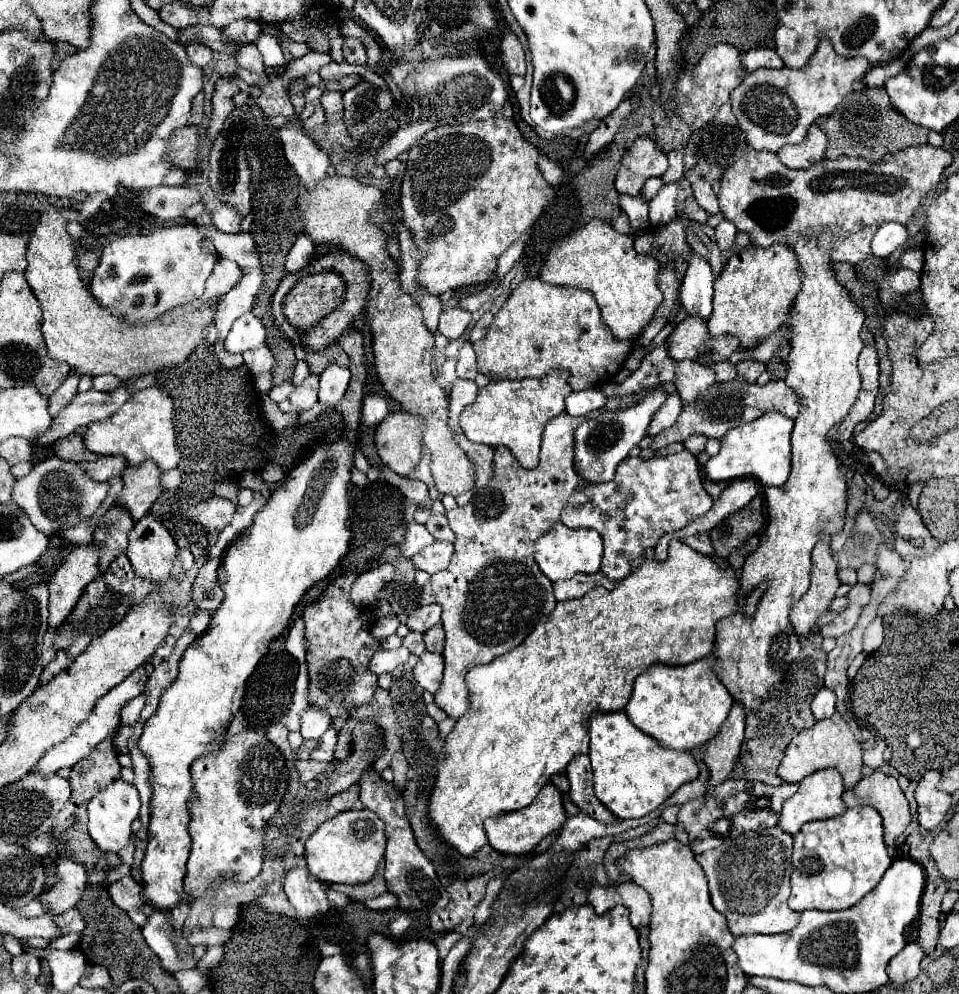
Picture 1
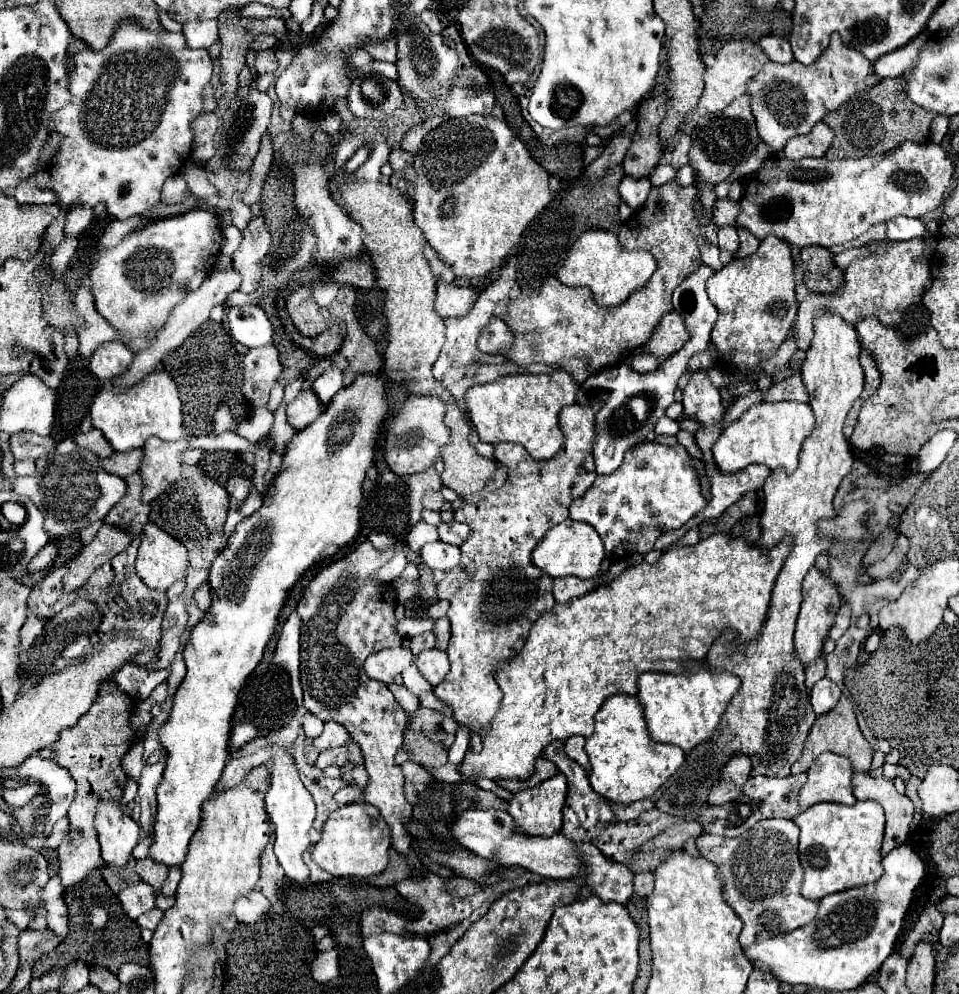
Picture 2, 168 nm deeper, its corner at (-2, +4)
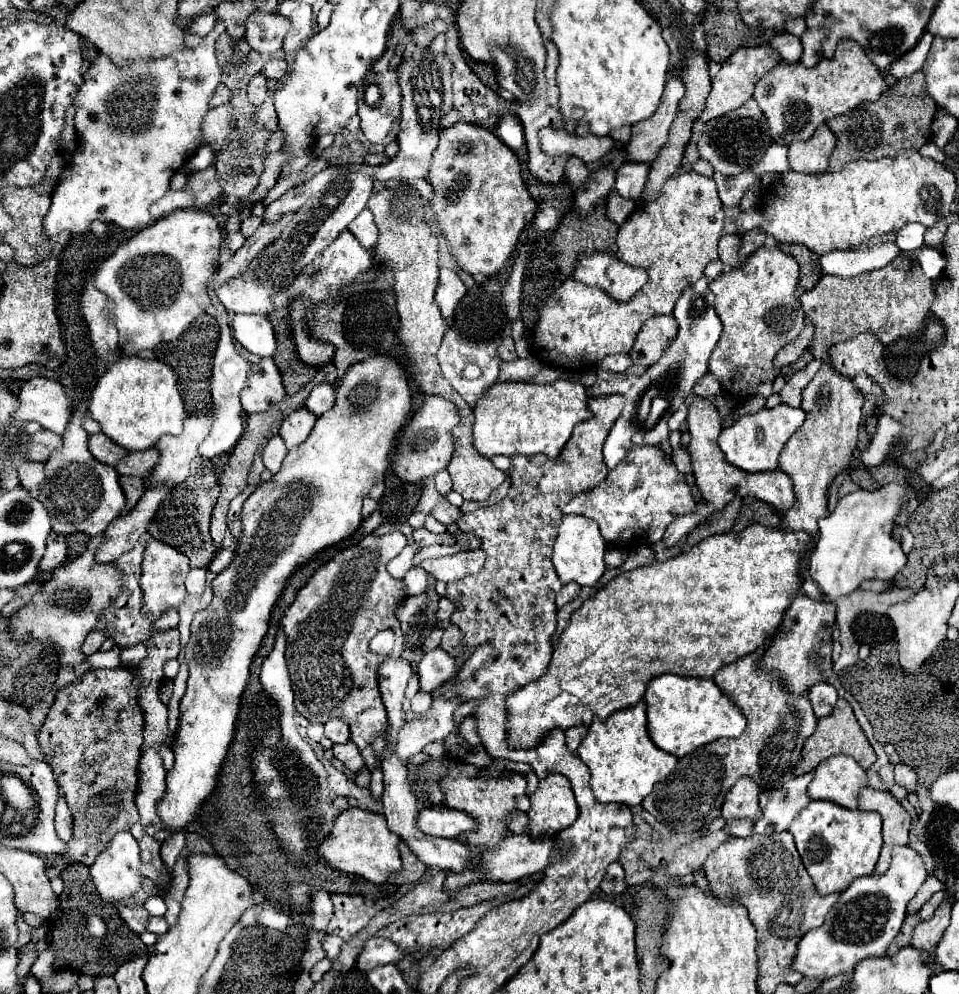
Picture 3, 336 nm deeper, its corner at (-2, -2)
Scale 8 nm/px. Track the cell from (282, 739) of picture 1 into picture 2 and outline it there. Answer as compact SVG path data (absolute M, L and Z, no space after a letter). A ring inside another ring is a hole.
M286 749L278 751L276 763L272 767L270 789L266 793L266 813L268 813L268 819L274 827L274 853L278 857L278 863L286 871L286 877L290 877L298 883L306 883L308 881L308 867L302 861L302 853L310 845L308 833L312 829L316 805L312 801L312 795L302 785L302 781L298 777L296 763L288 757Z

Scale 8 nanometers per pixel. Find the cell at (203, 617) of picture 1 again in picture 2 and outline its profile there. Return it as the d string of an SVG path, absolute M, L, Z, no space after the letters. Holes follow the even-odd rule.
M206 585L198 587L198 589L196 589L196 593L194 593L194 599L196 599L198 607L200 607L202 611L206 611L206 609L210 607L210 603L212 603L212 597L210 597L210 589L208 589Z

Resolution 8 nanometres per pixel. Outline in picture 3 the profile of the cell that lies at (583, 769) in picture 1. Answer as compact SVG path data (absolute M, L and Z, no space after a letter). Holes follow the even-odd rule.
M572 727L570 731L566 731L566 747L570 753L576 755L576 749L582 743L586 731L588 731L588 727Z

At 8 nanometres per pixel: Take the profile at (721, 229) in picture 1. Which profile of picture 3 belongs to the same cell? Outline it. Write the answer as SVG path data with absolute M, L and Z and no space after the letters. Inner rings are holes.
M732 233L732 235L722 235L720 243L718 243L718 253L720 253L720 261L728 267L738 267L742 265L742 257L740 257L740 235Z

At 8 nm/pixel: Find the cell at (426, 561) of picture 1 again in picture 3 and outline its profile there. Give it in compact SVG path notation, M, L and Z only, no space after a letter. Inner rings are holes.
M480 549L478 551L460 551L450 557L422 561L422 569L444 583L458 581L466 575L478 573L482 569L482 565L484 565L484 551L480 551Z

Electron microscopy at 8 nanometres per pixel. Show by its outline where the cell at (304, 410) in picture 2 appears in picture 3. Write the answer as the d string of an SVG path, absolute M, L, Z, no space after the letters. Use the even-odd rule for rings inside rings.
M306 407L292 411L280 425L280 437L284 439L286 447L290 449L300 445L310 435L314 423L316 423L316 415L310 413Z

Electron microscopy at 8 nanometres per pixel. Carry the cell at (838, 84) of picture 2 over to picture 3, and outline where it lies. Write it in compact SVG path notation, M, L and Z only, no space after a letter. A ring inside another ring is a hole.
M840 41L834 57L832 59L822 59L812 69L804 67L802 63L796 63L796 65L776 65L774 69L770 69L756 83L754 99L760 105L766 121L768 121L770 137L778 145L790 145L794 139L802 139L802 141L810 139L818 125L822 125L830 117L836 117L836 115L842 115L842 113L854 109L856 105L860 105L864 101L878 99L882 95L882 91L884 91L882 73L866 59L866 53L862 51L862 47L858 47L858 43L854 43L854 41Z

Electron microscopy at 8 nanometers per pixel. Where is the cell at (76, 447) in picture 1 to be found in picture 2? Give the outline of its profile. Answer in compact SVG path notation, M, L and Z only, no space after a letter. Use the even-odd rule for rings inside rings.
M92 429L88 433L78 433L74 437L74 441L80 447L84 447L84 449L94 451L98 457L110 457L114 453L114 449L110 447L110 443L106 441L106 437L102 435L102 431L98 431L98 429Z

